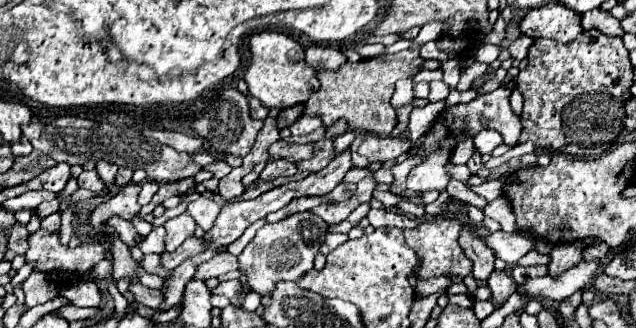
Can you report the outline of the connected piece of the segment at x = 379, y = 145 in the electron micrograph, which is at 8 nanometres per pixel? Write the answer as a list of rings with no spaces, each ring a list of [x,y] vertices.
[[[406,134],[392,138],[380,138],[380,136],[368,136],[360,146],[358,146],[358,154],[366,156],[370,162],[386,162],[386,160],[394,160],[400,154],[408,152],[412,146],[410,138]]]

